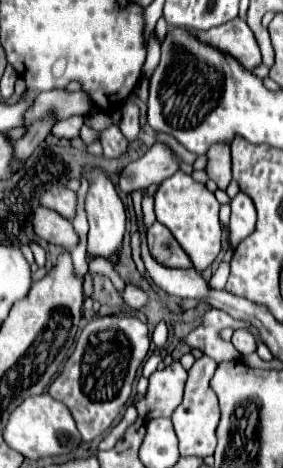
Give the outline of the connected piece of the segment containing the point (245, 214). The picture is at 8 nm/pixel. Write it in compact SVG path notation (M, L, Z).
M238 192L232 200L232 214L230 214L230 222L228 222L228 230L230 230L230 246L236 248L248 234L254 232L254 224L256 224L256 208L252 206L252 200Z

